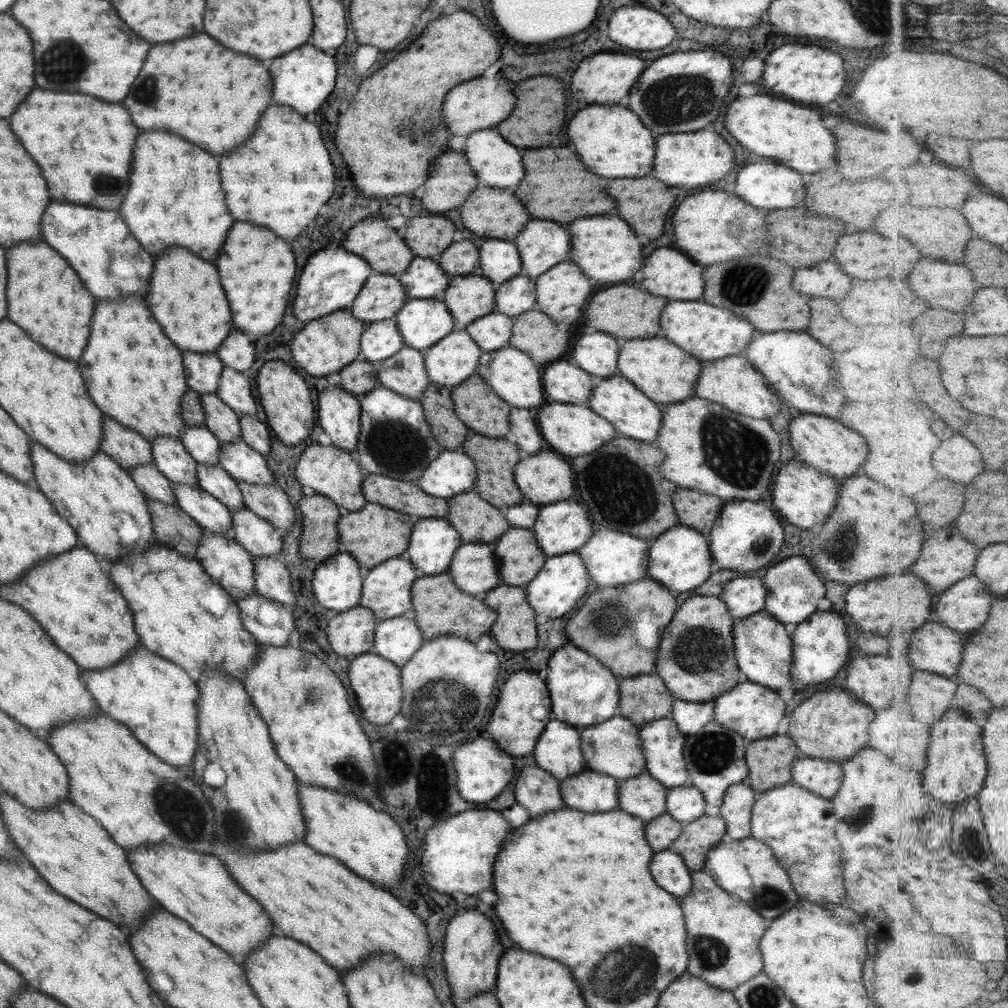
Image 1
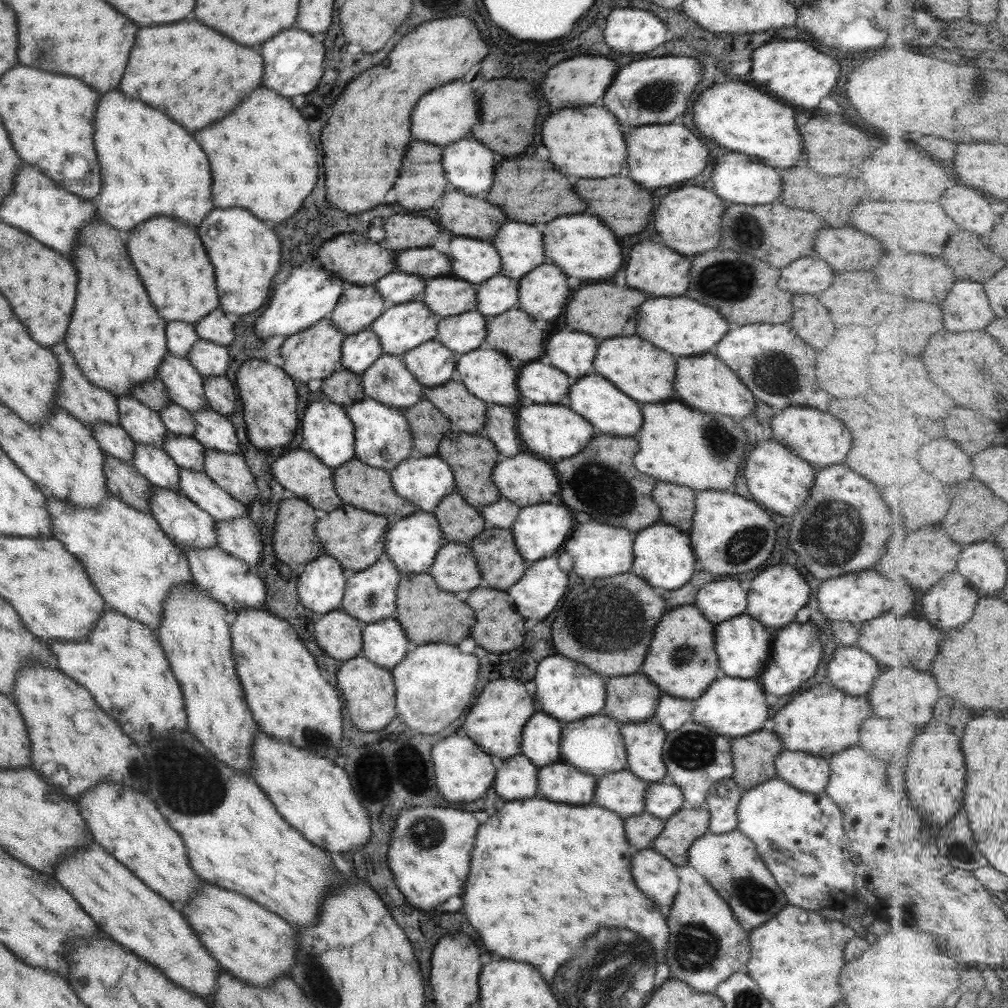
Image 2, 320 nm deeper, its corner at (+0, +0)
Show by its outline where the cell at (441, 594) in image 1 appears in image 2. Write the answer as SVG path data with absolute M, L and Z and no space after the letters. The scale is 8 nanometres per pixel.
M428 573L399 574L396 588L395 610L393 617L403 629L411 647L422 644L451 644L455 646L463 638L469 636L469 628L475 622L473 612L467 608L467 604L459 602L451 594L435 588L435 581L431 580Z

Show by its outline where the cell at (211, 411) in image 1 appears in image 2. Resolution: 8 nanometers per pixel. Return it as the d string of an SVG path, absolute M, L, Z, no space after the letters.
M167 351L154 374L164 386L170 402L191 413L207 407L203 394L203 377L190 365L185 357Z

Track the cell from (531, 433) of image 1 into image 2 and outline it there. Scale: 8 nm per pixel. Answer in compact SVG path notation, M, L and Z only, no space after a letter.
M489 404L486 406L486 419L484 420L480 435L487 438L487 440L490 440L494 444L494 447L500 457L515 456L519 452L525 452L525 450L521 450L521 446L519 446L513 410L515 410L515 408L496 404Z

